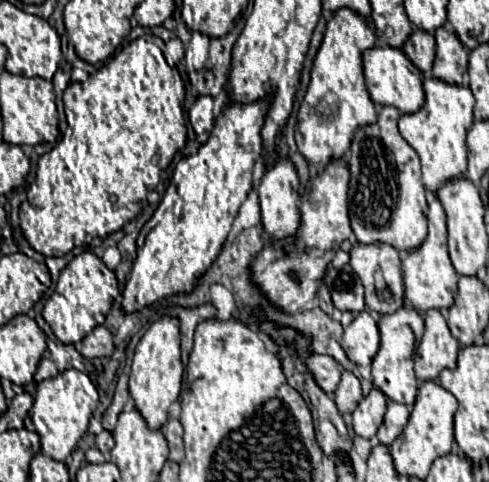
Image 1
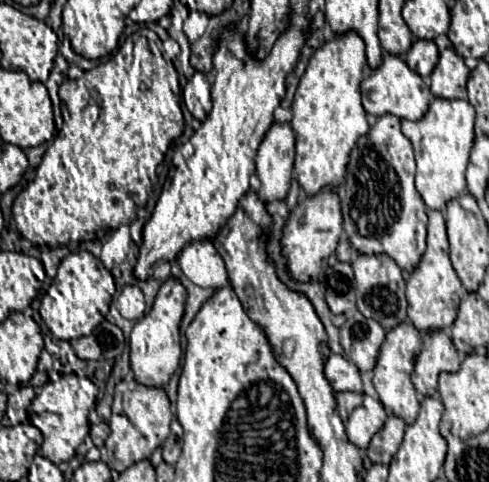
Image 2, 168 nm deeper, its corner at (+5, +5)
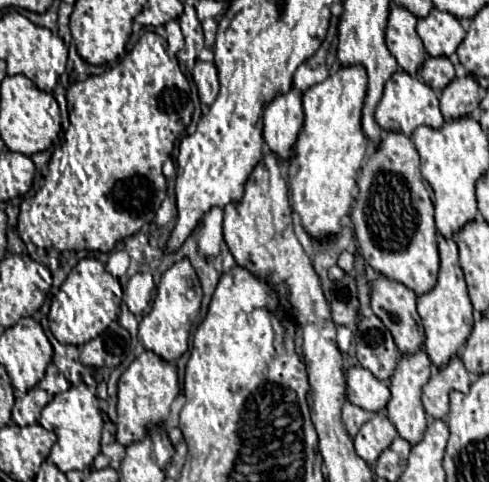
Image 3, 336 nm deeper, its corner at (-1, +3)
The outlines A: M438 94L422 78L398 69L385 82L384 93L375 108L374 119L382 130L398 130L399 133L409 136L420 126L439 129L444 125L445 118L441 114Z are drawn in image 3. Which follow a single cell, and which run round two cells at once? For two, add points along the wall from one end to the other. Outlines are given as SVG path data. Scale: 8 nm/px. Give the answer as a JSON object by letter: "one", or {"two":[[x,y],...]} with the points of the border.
{"A":"one"}

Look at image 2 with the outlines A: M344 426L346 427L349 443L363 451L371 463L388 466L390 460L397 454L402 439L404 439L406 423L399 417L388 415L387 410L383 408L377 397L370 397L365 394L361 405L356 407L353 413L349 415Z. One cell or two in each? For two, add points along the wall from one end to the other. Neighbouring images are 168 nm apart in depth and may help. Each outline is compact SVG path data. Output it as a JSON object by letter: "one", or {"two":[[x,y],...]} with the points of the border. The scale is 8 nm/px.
{"A":{"two":[[388,415],[382,427],[372,437],[363,451]]}}

